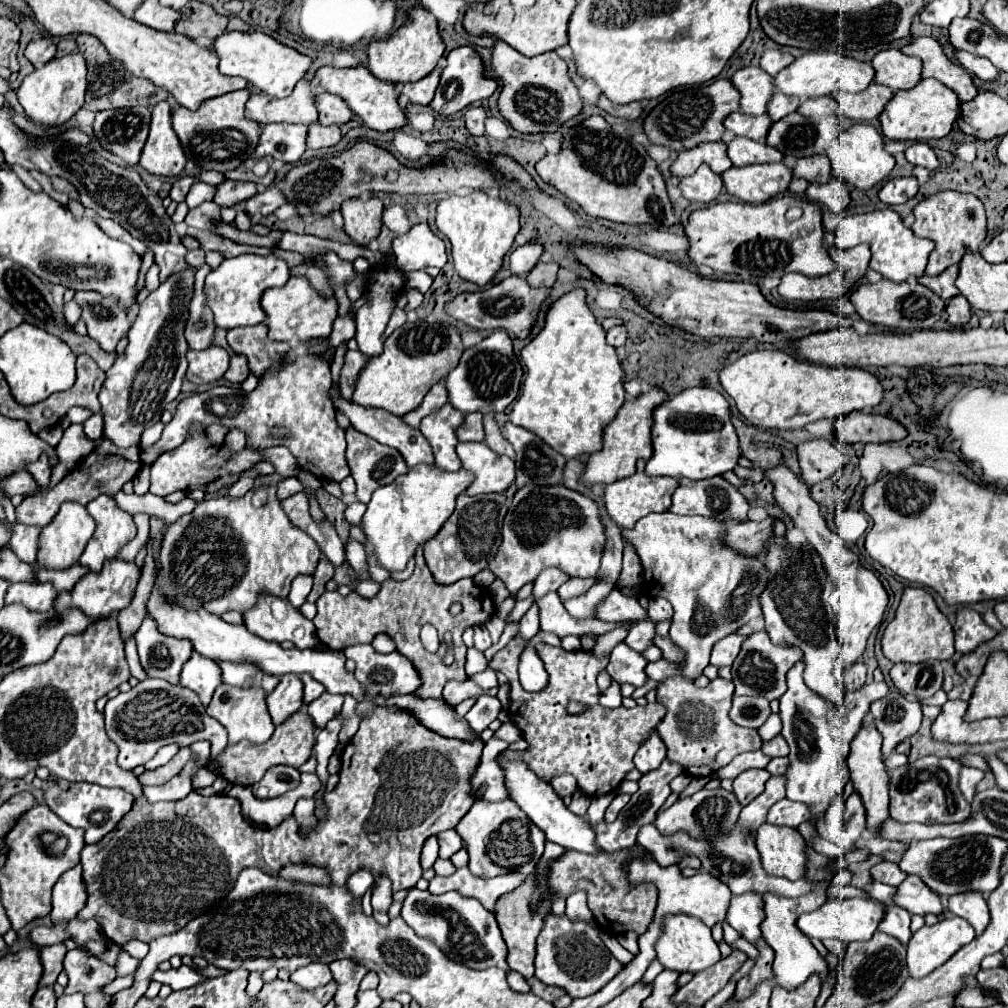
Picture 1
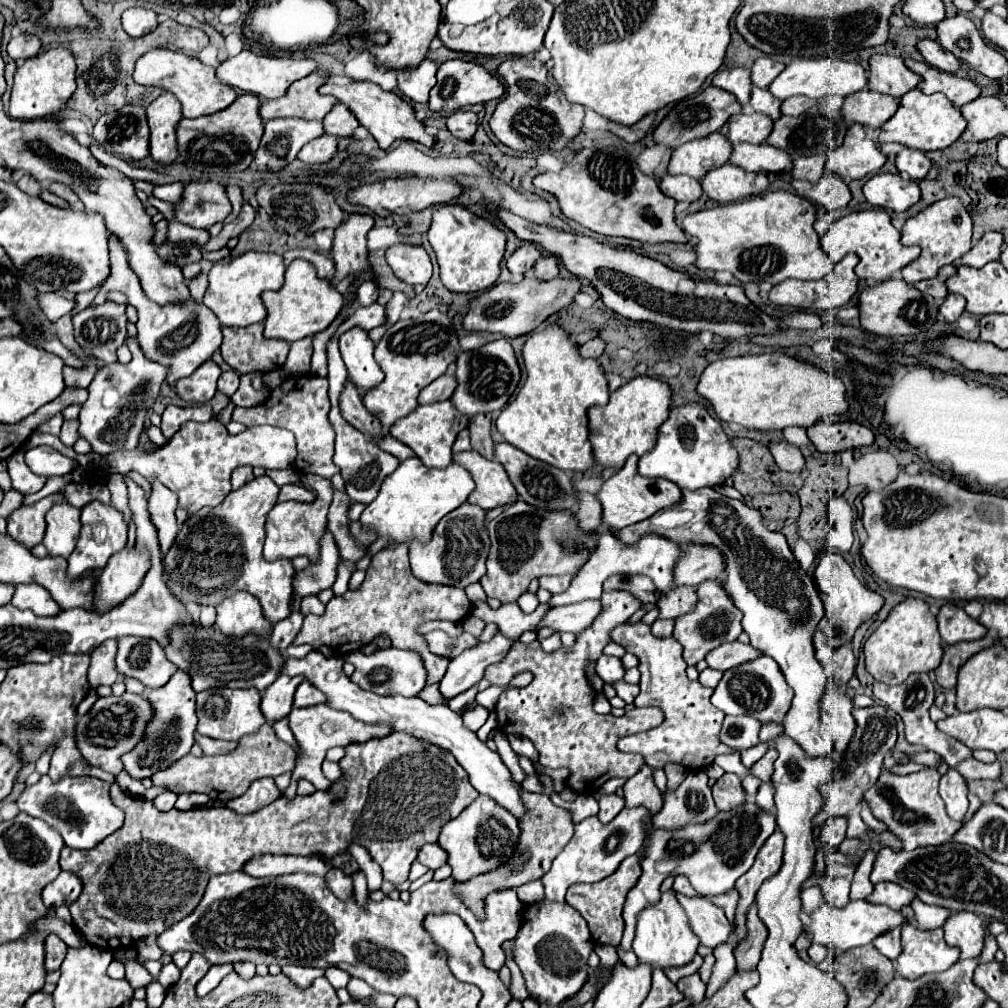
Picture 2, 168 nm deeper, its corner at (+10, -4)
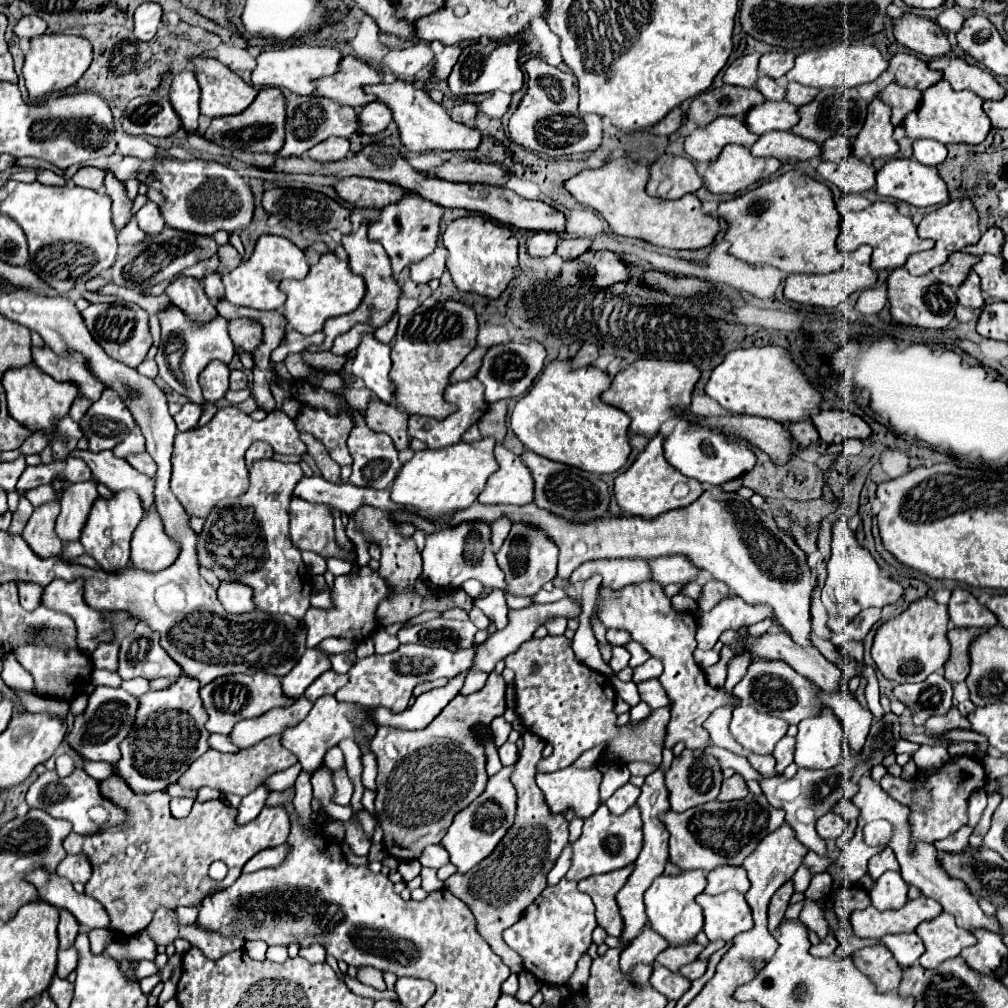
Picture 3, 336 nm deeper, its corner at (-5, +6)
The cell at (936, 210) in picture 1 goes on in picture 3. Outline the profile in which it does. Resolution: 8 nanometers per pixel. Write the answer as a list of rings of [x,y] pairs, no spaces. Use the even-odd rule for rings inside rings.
[[[956,198],[956,200],[950,200],[950,202],[942,204],[938,210],[926,214],[926,216],[922,218],[922,222],[918,224],[918,236],[920,236],[920,238],[934,238],[934,240],[936,240],[936,246],[934,246],[932,250],[928,250],[928,252],[920,252],[920,254],[910,256],[904,266],[906,266],[906,270],[912,272],[914,276],[924,276],[924,274],[928,274],[932,268],[944,264],[952,252],[964,250],[968,244],[980,240],[978,212],[976,212],[972,200],[968,200],[968,198]]]

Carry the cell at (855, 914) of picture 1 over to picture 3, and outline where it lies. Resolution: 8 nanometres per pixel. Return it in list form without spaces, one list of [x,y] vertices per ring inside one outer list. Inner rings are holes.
[[[920,896],[916,900],[908,900],[902,908],[896,910],[878,910],[876,906],[868,906],[864,910],[856,910],[850,916],[856,936],[860,938],[882,938],[884,934],[900,934],[914,932],[916,926],[924,920],[936,918],[942,912],[940,904],[932,898]]]

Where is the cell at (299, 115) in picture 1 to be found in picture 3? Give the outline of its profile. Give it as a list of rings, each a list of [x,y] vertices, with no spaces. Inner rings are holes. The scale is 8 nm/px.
[[[344,56],[340,60],[336,74],[326,76],[326,78],[318,78],[314,82],[314,86],[316,86],[314,94],[328,98],[336,104],[360,108],[360,106],[376,100],[374,96],[368,96],[362,90],[362,86],[376,84],[376,82],[380,82],[380,76],[370,64],[366,64],[354,56]]]

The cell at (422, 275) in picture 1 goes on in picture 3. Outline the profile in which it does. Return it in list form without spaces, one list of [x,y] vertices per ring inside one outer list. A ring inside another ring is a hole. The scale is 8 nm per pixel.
[[[396,312],[384,326],[380,326],[376,332],[374,332],[374,336],[380,340],[380,342],[386,342],[386,344],[390,344],[392,342],[392,338],[394,338],[394,334],[396,334],[396,326],[398,326],[398,320],[400,320],[400,314]]]

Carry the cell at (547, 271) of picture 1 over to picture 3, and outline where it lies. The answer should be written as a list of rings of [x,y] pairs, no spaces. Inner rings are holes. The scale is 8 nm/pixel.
[[[566,238],[566,240],[560,240],[558,248],[556,248],[556,254],[564,260],[564,262],[570,262],[574,258],[578,258],[580,254],[584,254],[588,248],[590,248],[590,238]]]

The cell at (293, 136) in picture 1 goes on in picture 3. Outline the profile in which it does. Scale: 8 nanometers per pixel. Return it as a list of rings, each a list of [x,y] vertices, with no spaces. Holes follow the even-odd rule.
[[[296,96],[296,98],[288,100],[288,104],[286,104],[286,138],[284,138],[284,146],[278,154],[282,158],[302,156],[306,150],[310,150],[312,146],[316,146],[318,142],[322,142],[330,136],[348,138],[356,130],[358,130],[356,112],[350,106],[340,106],[328,98]]]

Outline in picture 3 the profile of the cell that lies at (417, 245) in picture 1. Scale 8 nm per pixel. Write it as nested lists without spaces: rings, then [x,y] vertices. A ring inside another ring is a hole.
[[[436,248],[430,256],[410,266],[414,282],[430,282],[432,278],[440,278],[444,270],[446,270],[446,248]]]

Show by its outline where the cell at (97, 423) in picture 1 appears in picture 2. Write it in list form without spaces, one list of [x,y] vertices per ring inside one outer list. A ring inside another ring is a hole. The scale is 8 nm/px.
[[[65,420],[63,426],[61,426],[61,434],[59,434],[61,442],[67,444],[67,446],[73,446],[75,440],[79,438],[77,428],[79,428],[79,422],[77,422],[77,420]]]

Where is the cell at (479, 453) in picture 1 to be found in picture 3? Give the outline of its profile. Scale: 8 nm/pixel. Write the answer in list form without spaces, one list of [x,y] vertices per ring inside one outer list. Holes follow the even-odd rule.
[[[502,444],[494,446],[498,470],[488,478],[484,492],[478,496],[480,504],[516,504],[524,506],[534,500],[534,480],[520,456],[506,450]]]

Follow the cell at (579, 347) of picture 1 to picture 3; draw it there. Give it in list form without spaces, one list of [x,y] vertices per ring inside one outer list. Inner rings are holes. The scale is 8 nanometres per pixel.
[[[556,358],[546,366],[528,394],[516,402],[510,416],[510,428],[528,450],[544,458],[594,474],[616,472],[626,464],[630,454],[630,418],[622,410],[600,400],[600,394],[608,390],[612,382],[608,372],[596,366],[572,368],[570,364],[570,358]]]

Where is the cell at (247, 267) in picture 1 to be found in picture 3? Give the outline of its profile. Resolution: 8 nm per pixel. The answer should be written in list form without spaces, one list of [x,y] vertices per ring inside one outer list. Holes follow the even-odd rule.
[[[260,236],[250,258],[242,260],[236,268],[222,274],[224,298],[234,306],[246,306],[254,310],[280,310],[286,296],[278,290],[278,284],[286,278],[304,278],[308,274],[308,262],[304,252],[282,236]]]

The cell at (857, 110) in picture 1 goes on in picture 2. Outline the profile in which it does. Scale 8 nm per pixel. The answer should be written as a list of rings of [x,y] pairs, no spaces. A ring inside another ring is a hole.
[[[859,90],[857,94],[845,98],[841,114],[849,124],[863,124],[877,130],[897,112],[897,106],[899,100],[893,96],[877,94],[873,90]]]

